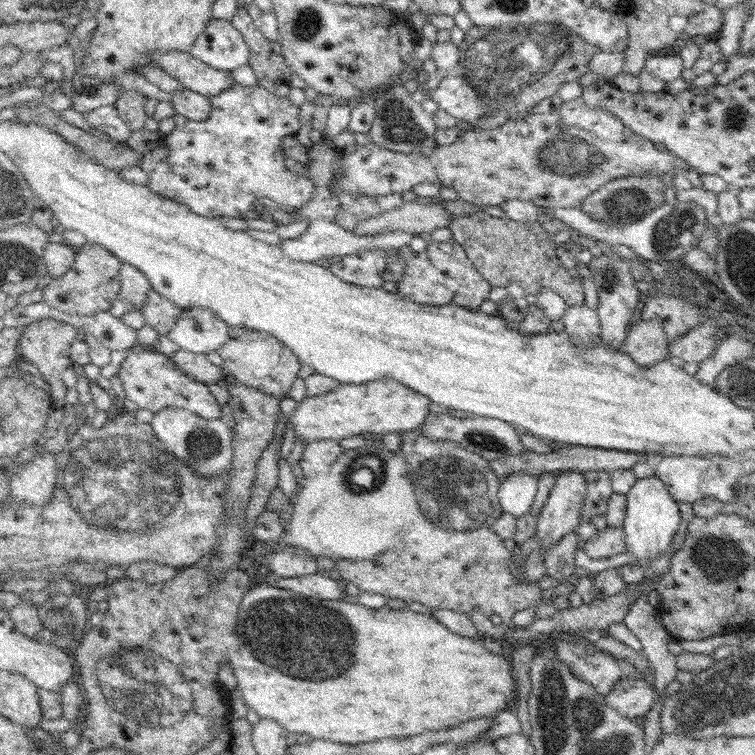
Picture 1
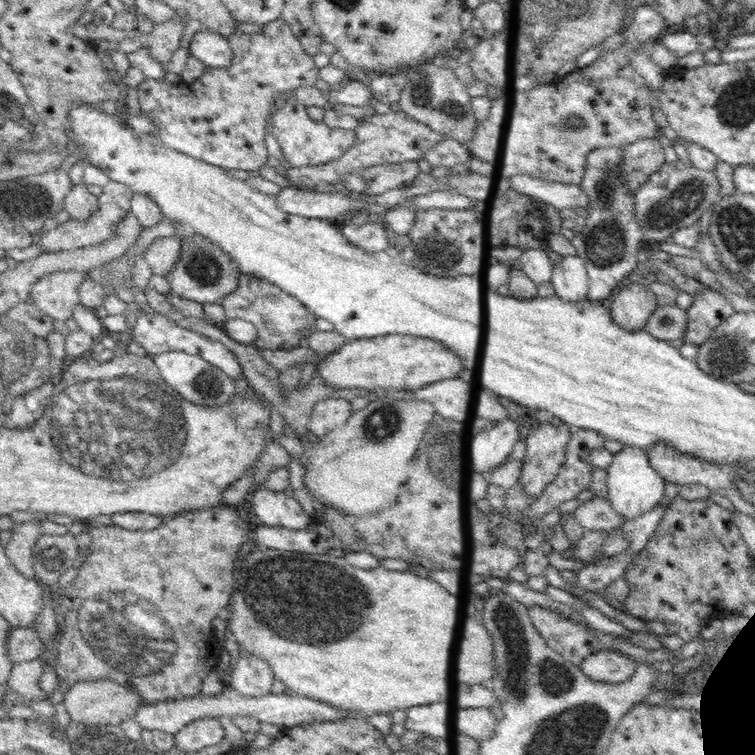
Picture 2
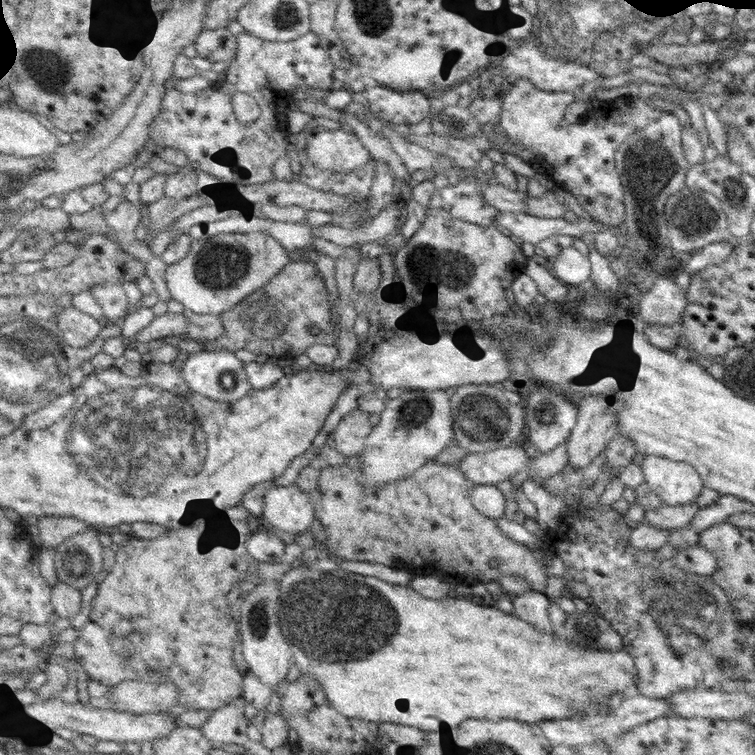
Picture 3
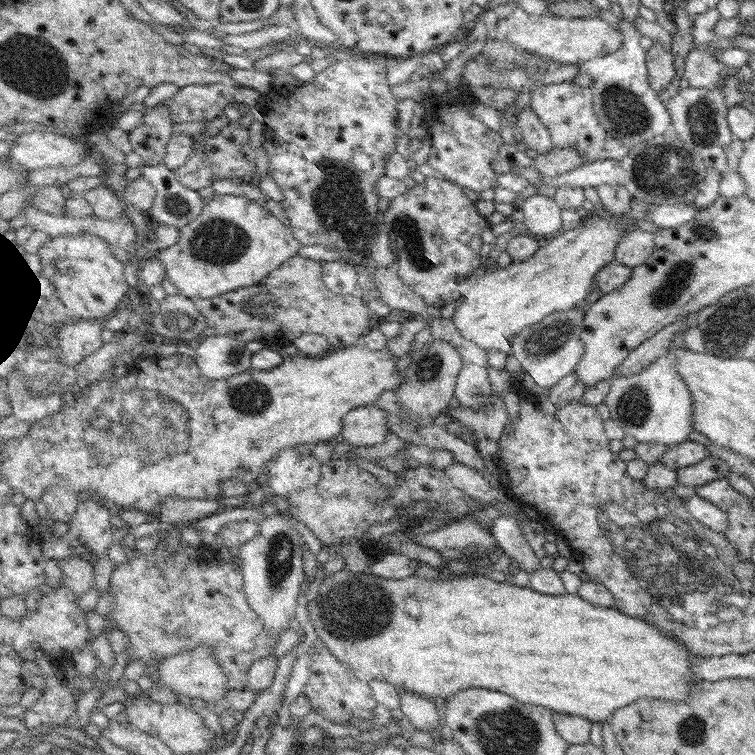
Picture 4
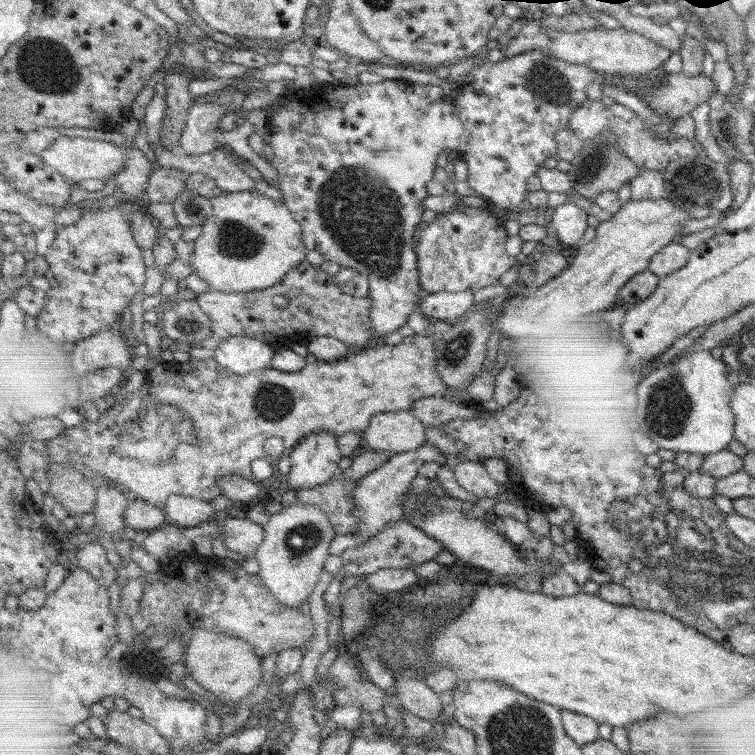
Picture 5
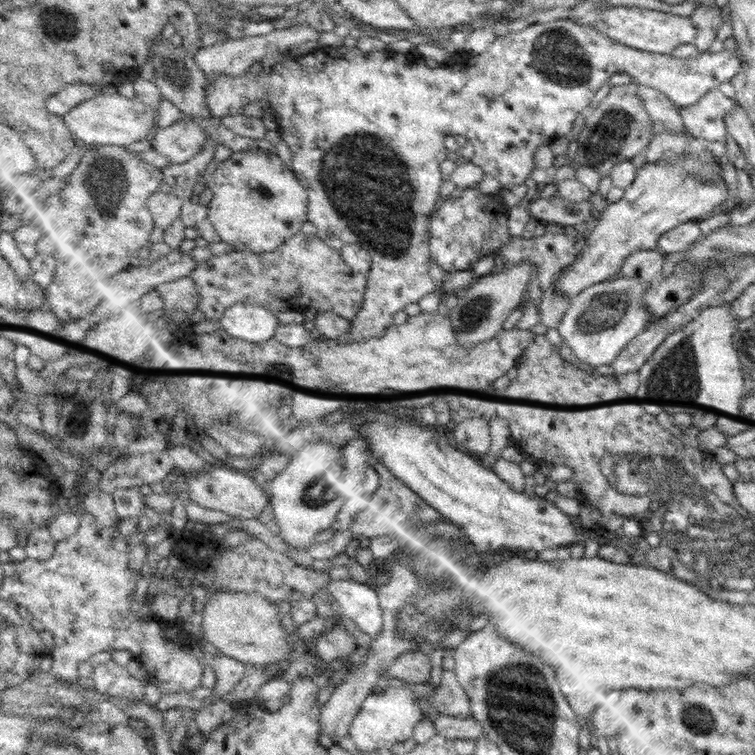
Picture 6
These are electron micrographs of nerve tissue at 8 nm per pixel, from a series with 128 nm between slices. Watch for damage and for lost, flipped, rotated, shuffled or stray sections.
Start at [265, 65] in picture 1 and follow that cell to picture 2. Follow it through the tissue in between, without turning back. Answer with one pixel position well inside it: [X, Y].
[299, 7]

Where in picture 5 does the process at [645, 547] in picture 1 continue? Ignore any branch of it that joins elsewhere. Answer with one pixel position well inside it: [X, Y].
[685, 407]

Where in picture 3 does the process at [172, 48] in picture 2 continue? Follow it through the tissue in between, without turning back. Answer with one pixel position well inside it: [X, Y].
[225, 9]

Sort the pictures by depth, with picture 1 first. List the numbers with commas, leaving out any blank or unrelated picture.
1, 2, 3, 4, 5, 6

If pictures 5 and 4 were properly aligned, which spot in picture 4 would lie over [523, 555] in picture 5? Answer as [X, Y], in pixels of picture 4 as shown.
[510, 554]

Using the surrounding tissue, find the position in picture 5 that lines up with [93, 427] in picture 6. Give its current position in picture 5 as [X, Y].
[86, 478]

